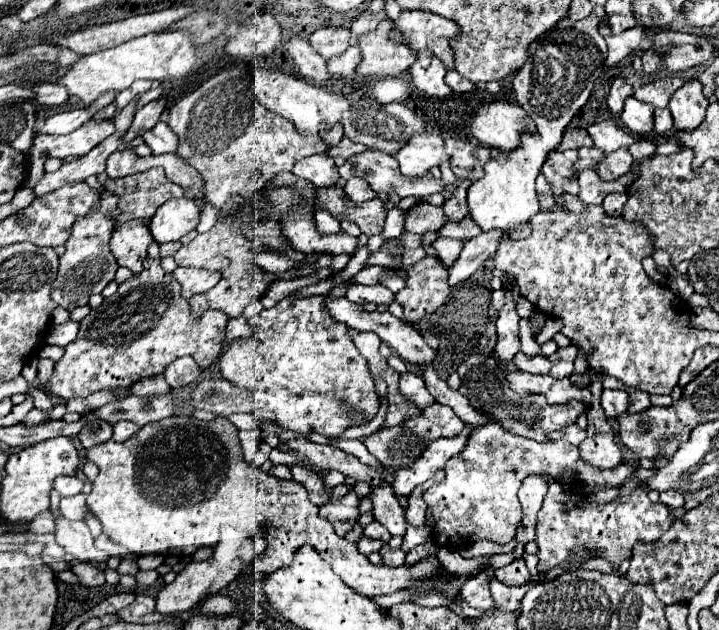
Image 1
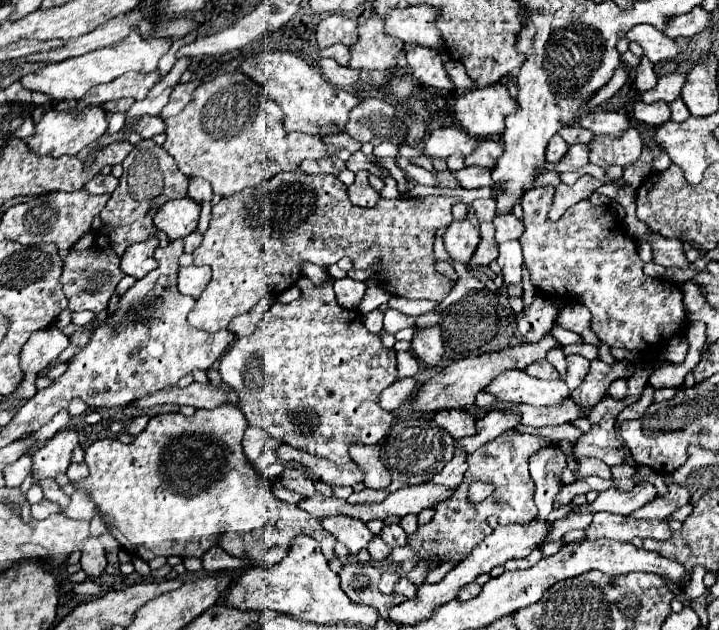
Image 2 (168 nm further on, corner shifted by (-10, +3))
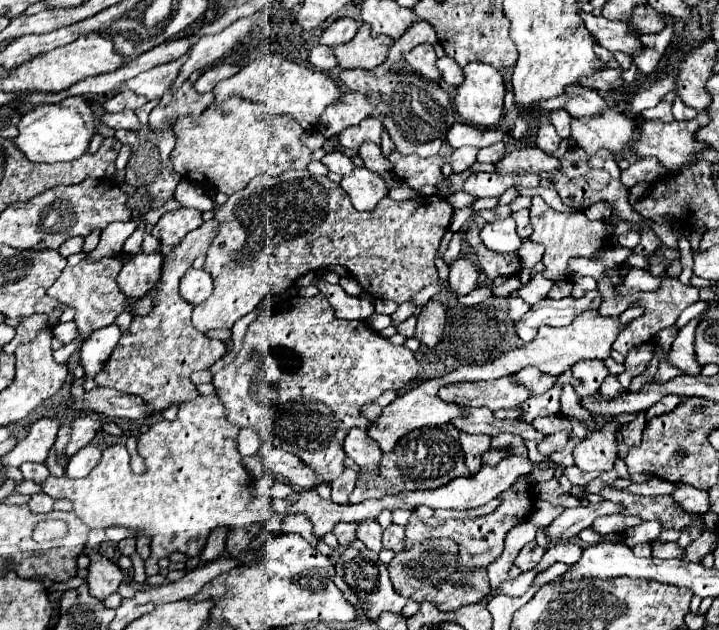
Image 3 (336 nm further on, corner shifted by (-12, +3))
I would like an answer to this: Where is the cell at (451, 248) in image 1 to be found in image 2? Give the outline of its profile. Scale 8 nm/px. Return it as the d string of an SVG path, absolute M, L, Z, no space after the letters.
M480 223L480 244L471 257L470 265L490 265L498 257L498 246L494 241L494 225Z

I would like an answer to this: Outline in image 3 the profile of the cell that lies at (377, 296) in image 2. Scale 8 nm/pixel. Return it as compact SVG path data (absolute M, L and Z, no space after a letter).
M316 275L316 287L330 301L336 317L342 317L342 319L350 321L350 319L368 319L374 313L374 303L372 301L346 295L340 285L328 283L324 279L324 275Z

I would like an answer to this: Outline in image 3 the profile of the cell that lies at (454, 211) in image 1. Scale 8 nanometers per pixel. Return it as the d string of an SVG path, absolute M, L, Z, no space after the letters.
M458 255L450 263L450 289L456 295L466 295L472 289L476 289L476 279L478 279L478 269L476 263L472 261L472 255Z

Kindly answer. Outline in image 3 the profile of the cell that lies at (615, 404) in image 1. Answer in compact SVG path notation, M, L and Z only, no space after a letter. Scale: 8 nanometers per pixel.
M608 375L604 381L602 381L602 387L600 387L600 395L606 397L606 399L614 399L614 397L620 397L624 395L626 389L618 383L616 375Z

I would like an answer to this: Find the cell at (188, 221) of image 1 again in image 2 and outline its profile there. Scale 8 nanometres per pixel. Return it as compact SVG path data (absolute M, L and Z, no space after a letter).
M184 197L184 199L168 201L156 213L154 225L156 225L156 229L164 231L170 241L174 241L174 239L182 239L182 237L190 235L198 225L198 217L200 217L200 205L196 201Z

